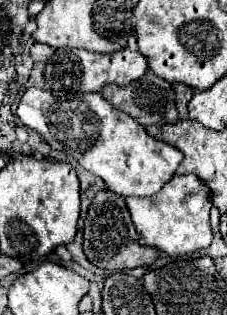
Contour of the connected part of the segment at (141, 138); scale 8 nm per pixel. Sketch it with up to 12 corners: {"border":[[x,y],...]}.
{"border":[[27,88],[19,120],[119,196],[153,196],[183,154],[99,92]]}

